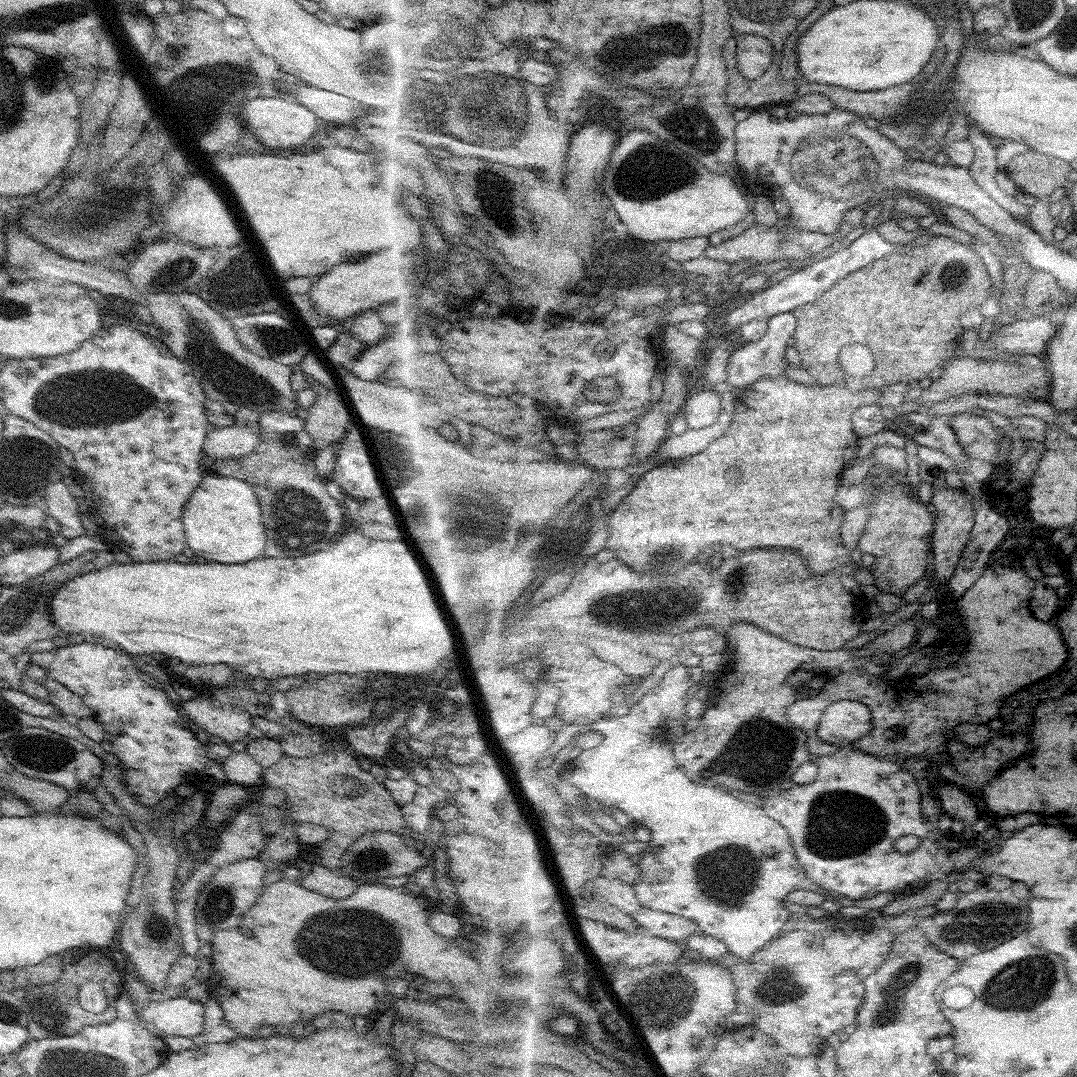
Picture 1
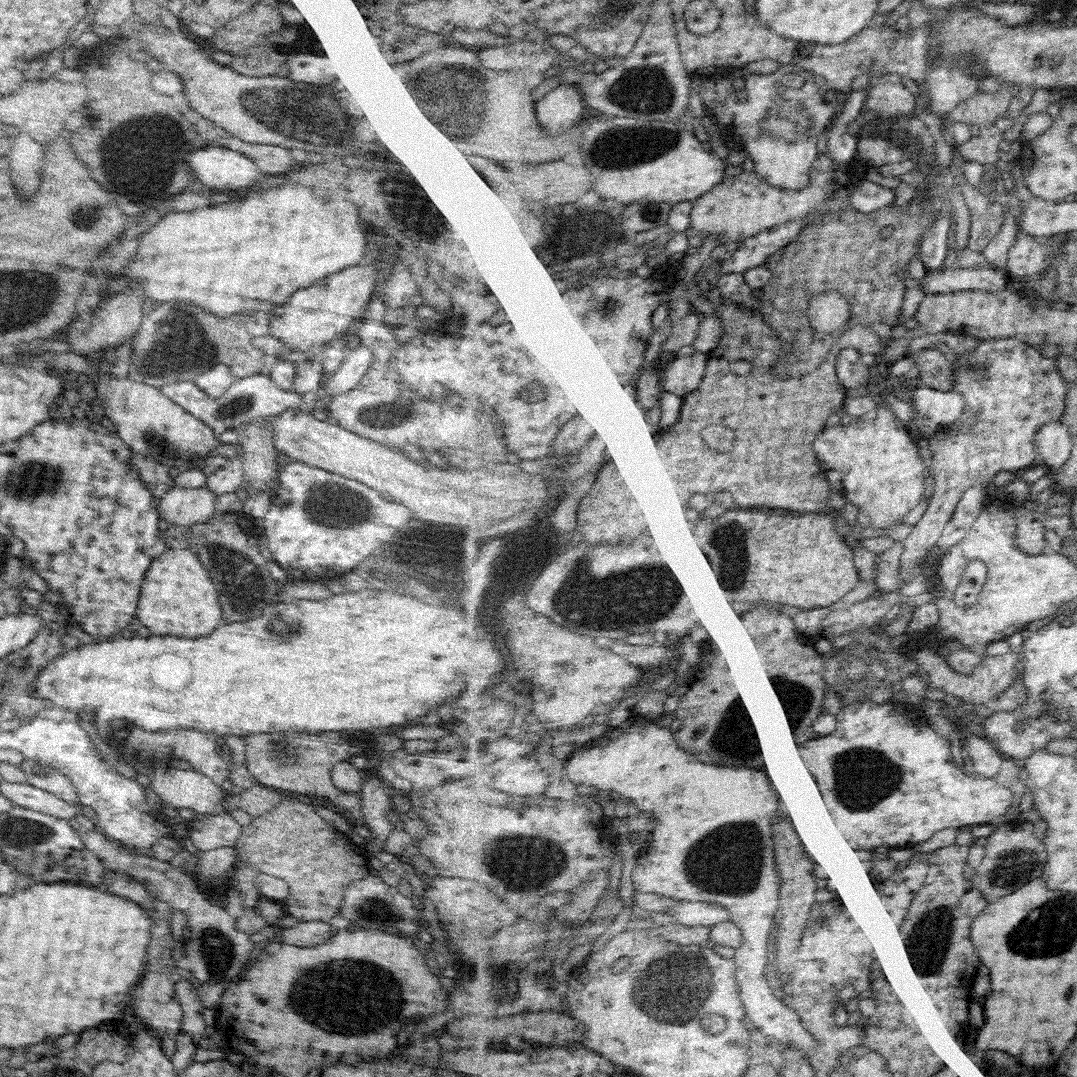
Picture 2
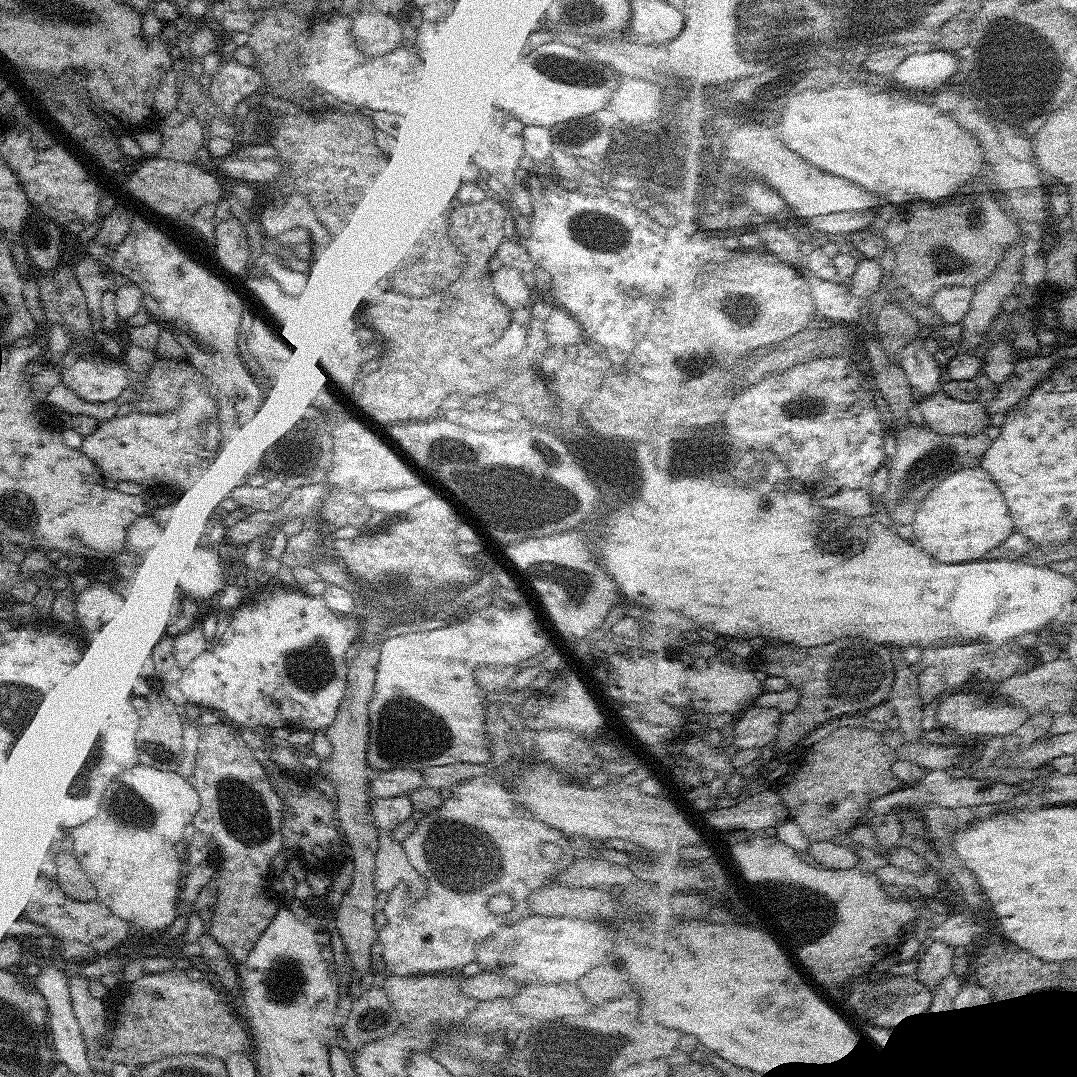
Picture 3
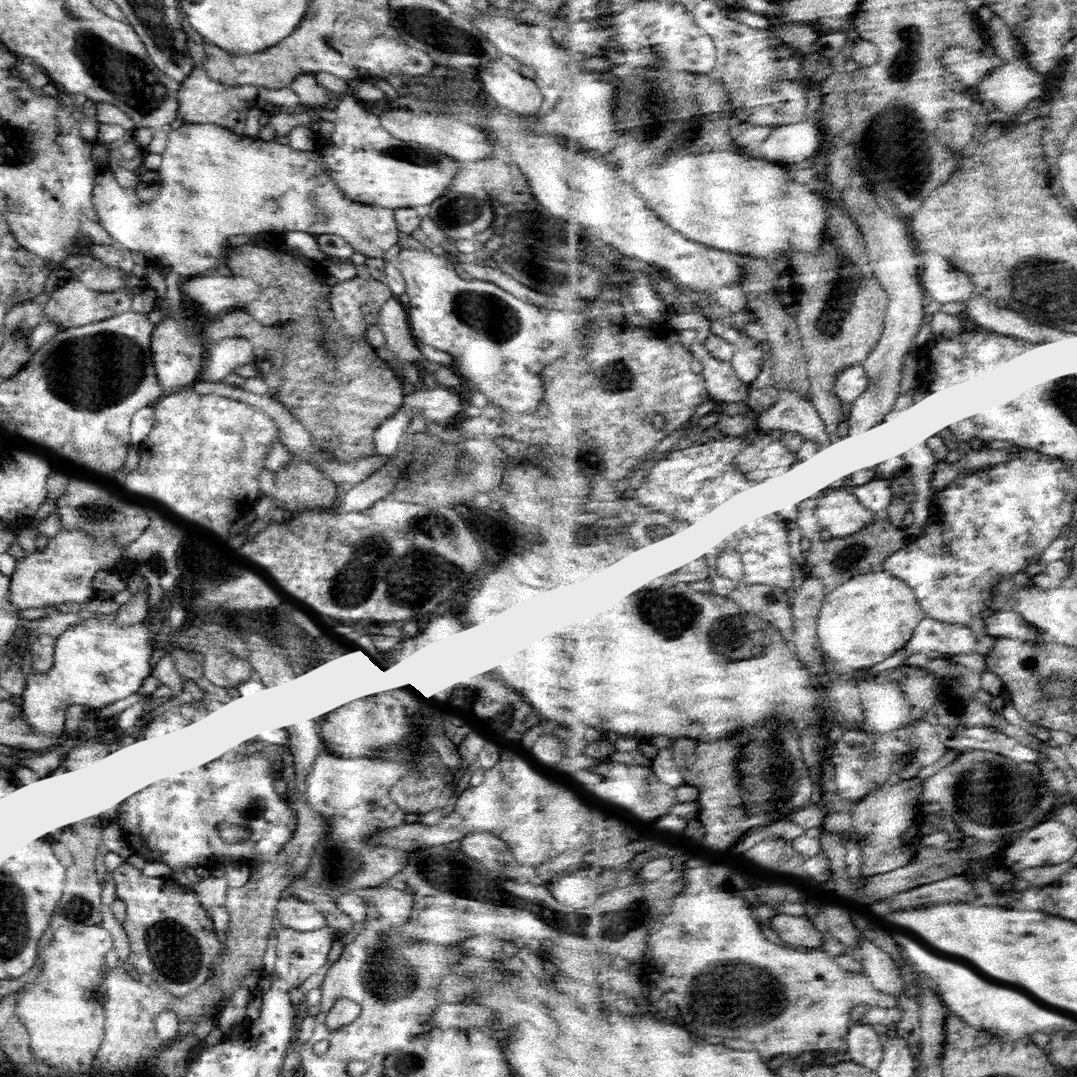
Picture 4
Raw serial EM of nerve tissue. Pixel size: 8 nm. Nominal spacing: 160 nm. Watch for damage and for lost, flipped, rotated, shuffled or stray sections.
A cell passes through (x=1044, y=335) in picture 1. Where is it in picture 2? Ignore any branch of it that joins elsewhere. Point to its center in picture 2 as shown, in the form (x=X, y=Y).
(x=987, y=279)

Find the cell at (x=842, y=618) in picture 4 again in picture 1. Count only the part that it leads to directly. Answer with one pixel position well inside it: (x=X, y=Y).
(x=219, y=519)

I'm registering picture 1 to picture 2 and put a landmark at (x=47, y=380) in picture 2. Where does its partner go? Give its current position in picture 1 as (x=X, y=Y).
(x=116, y=300)

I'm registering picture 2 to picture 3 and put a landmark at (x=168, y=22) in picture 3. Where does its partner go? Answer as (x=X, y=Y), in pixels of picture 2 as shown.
(x=992, y=147)

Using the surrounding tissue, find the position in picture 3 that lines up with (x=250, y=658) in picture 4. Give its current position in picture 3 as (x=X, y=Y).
(x=336, y=565)

